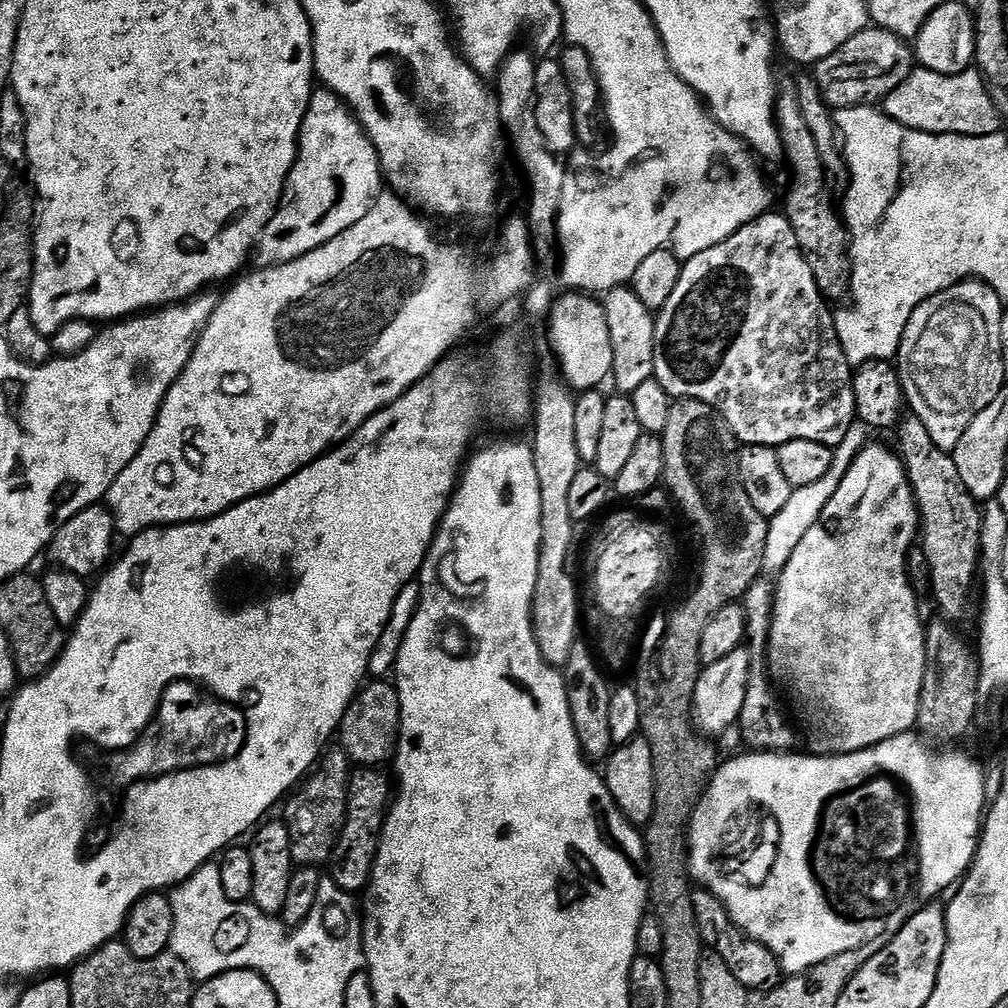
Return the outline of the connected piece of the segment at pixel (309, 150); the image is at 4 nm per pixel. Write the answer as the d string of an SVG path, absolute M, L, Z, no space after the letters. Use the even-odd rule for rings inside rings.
M313 91L312 101L306 110L306 118L300 131L300 151L296 153L296 161L291 174L288 175L284 198L280 201L276 213L272 215L271 222L264 227L264 233L256 241L254 260L260 263L257 265L265 269L277 264L289 264L338 238L338 234L350 230L350 226L366 218L366 214L381 195L380 184L382 188L380 156L372 145L371 138L365 134L360 121L352 115L352 109L332 92Z

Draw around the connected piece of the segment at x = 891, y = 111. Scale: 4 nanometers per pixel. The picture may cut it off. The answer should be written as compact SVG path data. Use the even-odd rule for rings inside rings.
M917 67L882 101L882 111L894 122L915 132L935 136L989 136L1001 131L1000 112L979 71L969 70L957 76L939 76L929 68Z

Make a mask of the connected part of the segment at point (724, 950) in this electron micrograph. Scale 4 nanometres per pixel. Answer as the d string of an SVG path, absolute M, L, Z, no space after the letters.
M707 890L693 891L692 901L694 902L694 918L698 922L700 938L704 941L707 951L718 954L726 966L734 973L734 978L742 982L742 986L749 990L764 988L771 990L779 986L782 979L780 960L772 952L754 938L747 936L743 930L732 921L732 916L724 908L724 904L714 893Z

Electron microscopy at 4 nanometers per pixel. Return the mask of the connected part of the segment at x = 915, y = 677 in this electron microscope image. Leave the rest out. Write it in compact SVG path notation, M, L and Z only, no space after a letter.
M872 444L864 448L852 460L849 468L843 469L844 477L834 490L834 498L826 502L818 522L806 530L802 542L798 542L794 554L790 554L790 562L778 573L774 584L774 599L772 601L772 629L768 635L766 661L772 667L770 676L781 689L789 688L794 699L800 703L800 712L809 720L808 744L817 756L841 756L858 750L866 750L878 742L886 742L903 732L912 732L917 727L918 702L922 694L924 667L928 661L928 645L926 643L926 624L920 621L920 608L916 605L918 593L912 588L908 571L908 552L918 540L918 513L916 496L904 472L904 465L899 455Z

